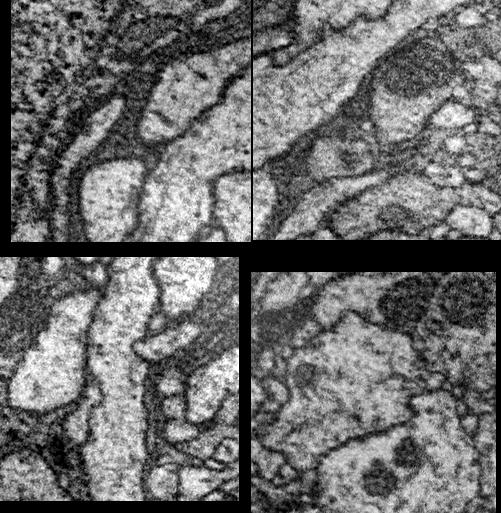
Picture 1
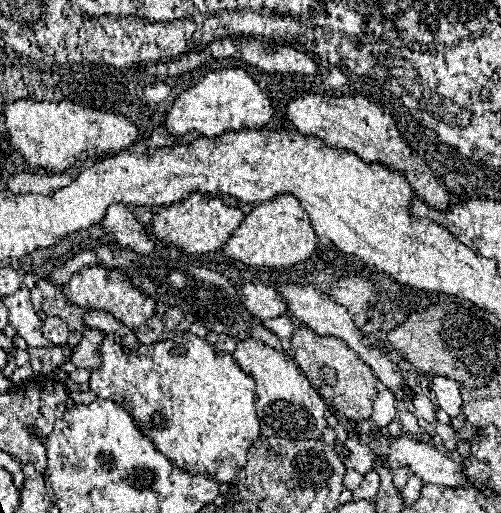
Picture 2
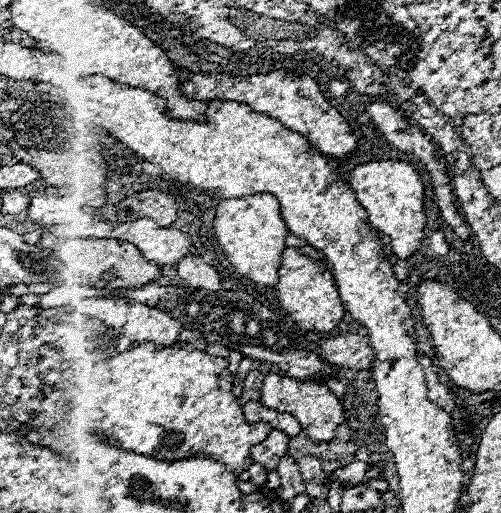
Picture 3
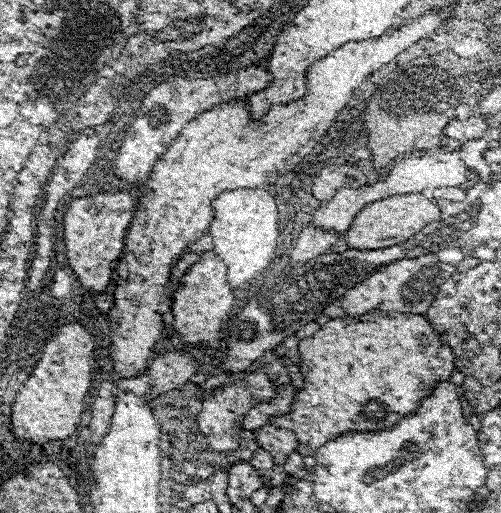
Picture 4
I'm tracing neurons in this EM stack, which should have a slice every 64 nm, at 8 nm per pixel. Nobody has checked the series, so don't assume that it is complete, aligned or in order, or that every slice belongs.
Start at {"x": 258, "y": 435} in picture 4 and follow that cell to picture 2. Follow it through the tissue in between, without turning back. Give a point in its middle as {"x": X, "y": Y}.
{"x": 86, "y": 353}

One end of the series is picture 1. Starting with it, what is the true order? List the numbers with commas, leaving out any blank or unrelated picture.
1, 2, 3, 4

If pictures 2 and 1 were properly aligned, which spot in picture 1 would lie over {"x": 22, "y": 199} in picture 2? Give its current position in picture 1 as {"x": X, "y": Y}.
{"x": 95, "y": 430}

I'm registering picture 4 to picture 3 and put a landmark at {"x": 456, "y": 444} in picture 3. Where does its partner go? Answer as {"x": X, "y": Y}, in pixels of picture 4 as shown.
{"x": 93, "y": 480}

